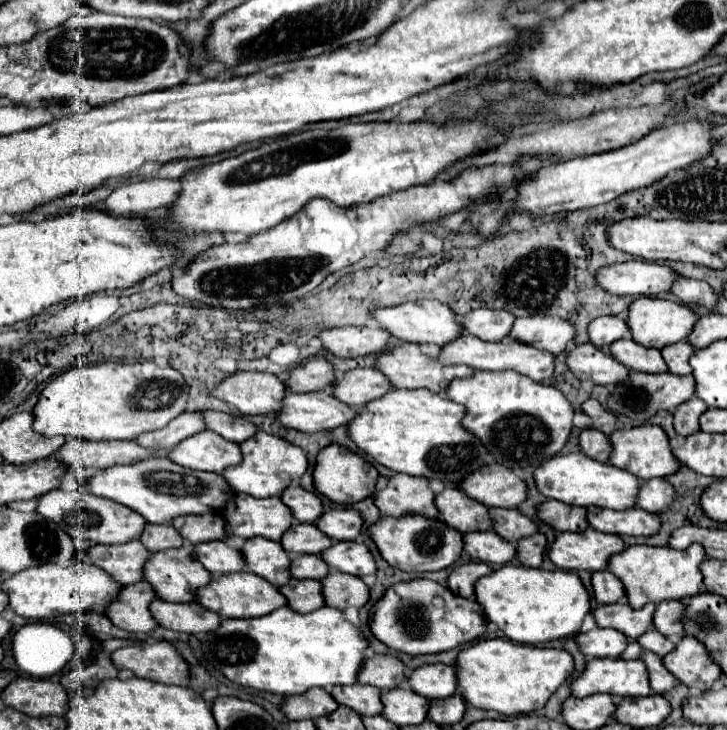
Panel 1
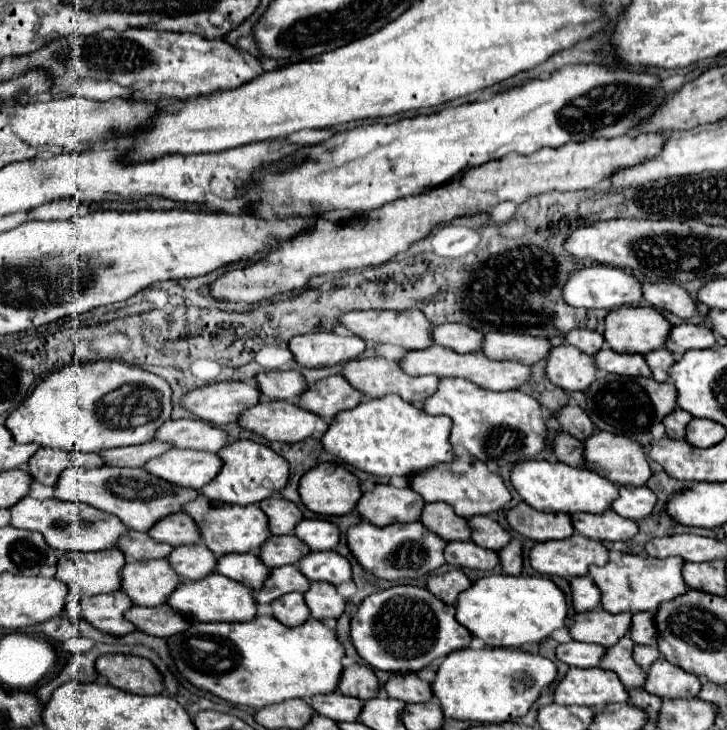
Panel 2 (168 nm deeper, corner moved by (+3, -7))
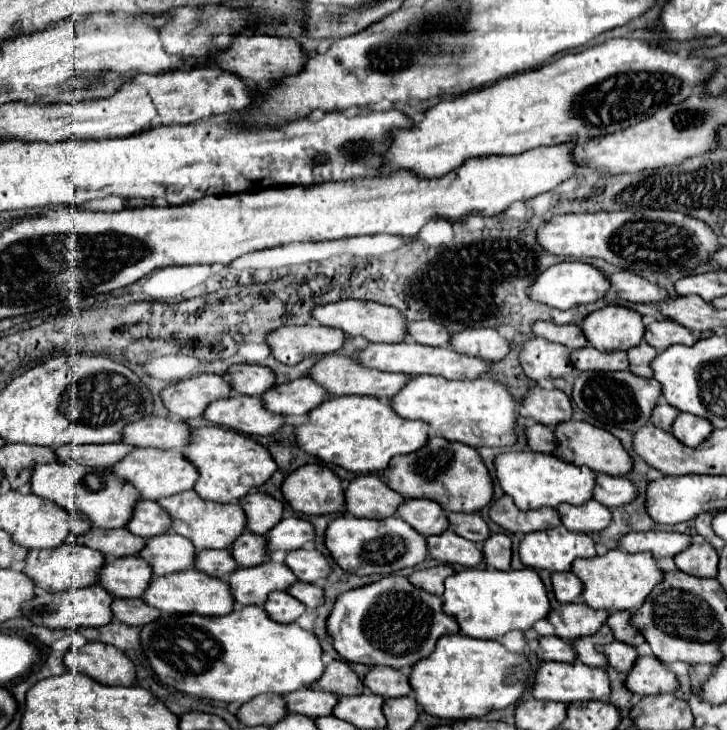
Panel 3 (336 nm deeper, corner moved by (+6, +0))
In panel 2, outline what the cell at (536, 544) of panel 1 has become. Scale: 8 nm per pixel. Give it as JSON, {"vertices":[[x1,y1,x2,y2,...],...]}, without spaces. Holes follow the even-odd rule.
{"vertices":[[513,538,511,544,507,544,507,548,503,548,499,552,499,558,501,558,501,566,507,574,521,574,523,572,523,544,521,540]]}

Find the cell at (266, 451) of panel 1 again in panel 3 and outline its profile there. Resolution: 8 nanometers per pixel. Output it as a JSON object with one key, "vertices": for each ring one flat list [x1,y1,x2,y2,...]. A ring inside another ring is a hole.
{"vertices":[[224,427,192,429,190,441,182,453,198,469,200,475,194,485,194,491,202,499,214,503,238,503,238,499,242,499,248,489,264,485,276,471,276,463,266,447,242,433]]}

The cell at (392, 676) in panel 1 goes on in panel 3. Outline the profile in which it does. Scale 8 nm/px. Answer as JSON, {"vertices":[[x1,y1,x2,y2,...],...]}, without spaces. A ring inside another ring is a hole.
{"vertices":[[332,661,326,667,324,675,308,687,310,689,316,687,316,689,330,691,330,693,336,693,336,695,360,695,360,693,364,693,362,681,358,679,358,675,344,661]]}

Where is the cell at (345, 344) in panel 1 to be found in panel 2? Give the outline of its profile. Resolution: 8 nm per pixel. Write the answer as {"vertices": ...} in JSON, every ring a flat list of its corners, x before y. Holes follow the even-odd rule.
{"vertices":[[337,325,331,332,311,332,291,338,289,348,295,354,295,360,307,368,323,368,359,358,365,350,365,340,354,333,347,336,344,326,341,333,335,333,339,326,342,325]]}

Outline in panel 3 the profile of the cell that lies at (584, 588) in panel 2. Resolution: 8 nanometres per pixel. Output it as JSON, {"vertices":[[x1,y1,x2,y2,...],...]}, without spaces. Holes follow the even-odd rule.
{"vertices":[[572,571,554,573,552,575,552,589,554,589,554,597,560,603,574,603,580,597,582,583,578,581,578,577,572,575]]}

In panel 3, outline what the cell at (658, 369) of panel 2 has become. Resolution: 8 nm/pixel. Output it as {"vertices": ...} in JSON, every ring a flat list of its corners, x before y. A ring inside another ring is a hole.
{"vertices":[[644,341,632,349,628,349,628,361,630,361,630,371,638,377,652,377,650,361,658,355,654,347,648,347]]}

